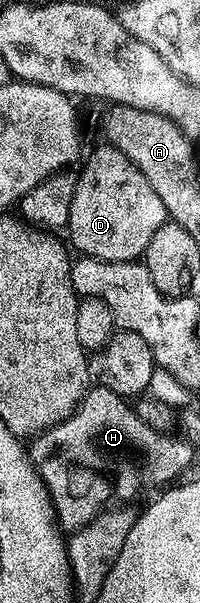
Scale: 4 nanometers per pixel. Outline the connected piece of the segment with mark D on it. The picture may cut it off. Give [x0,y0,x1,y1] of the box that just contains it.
[67,142,167,261]

